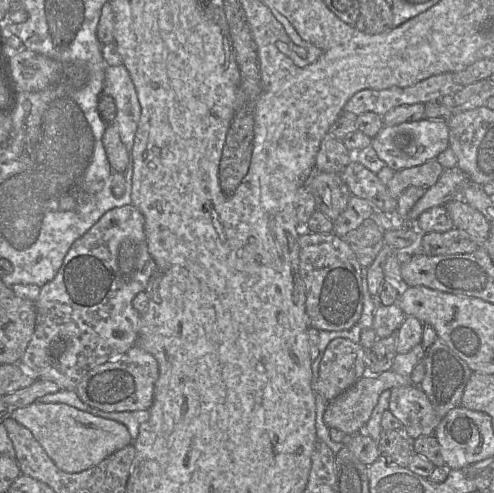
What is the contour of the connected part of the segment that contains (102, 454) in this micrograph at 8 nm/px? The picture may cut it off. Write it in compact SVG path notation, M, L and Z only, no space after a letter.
M34 402L14 410L11 418L29 429L56 466L68 473L91 468L133 443L124 424L94 416L64 403Z

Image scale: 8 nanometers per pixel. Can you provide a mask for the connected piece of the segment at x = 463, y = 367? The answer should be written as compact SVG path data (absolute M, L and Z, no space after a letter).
M429 324L423 325L422 346L425 350L423 361L425 376L419 387L429 398L439 418L460 406L462 396L473 371L456 353L454 353L436 334Z

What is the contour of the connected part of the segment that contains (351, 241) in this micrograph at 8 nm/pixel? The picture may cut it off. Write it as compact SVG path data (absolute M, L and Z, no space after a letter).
M369 218L357 229L343 236L362 267L368 268L382 250L385 244L384 231L372 218Z

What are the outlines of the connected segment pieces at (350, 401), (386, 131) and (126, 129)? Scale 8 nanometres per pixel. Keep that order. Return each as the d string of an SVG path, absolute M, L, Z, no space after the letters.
M392 369L380 374L367 373L349 389L328 402L324 413L324 422L329 428L339 429L348 436L363 433L381 393L394 387L410 385L414 385L410 376L403 376Z
M426 118L390 127L384 126L372 139L371 146L386 166L398 171L436 159L449 147L449 130L446 122Z
M124 65L106 68L102 93L110 95L115 101L117 112L113 123L118 127L121 141L130 158L140 120L141 106L135 86Z

